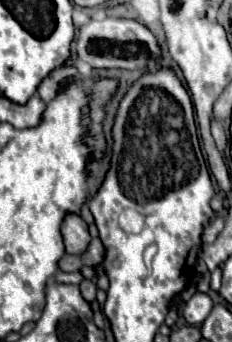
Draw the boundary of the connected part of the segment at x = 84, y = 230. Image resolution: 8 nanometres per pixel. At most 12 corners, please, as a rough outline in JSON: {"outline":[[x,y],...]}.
{"outline":[[66,216],[62,236],[68,254],[80,256],[90,244],[88,224]]}

